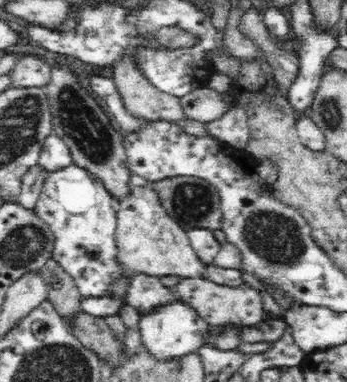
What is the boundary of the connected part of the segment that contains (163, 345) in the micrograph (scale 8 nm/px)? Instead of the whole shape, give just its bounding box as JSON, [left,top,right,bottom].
[138,296,226,358]

